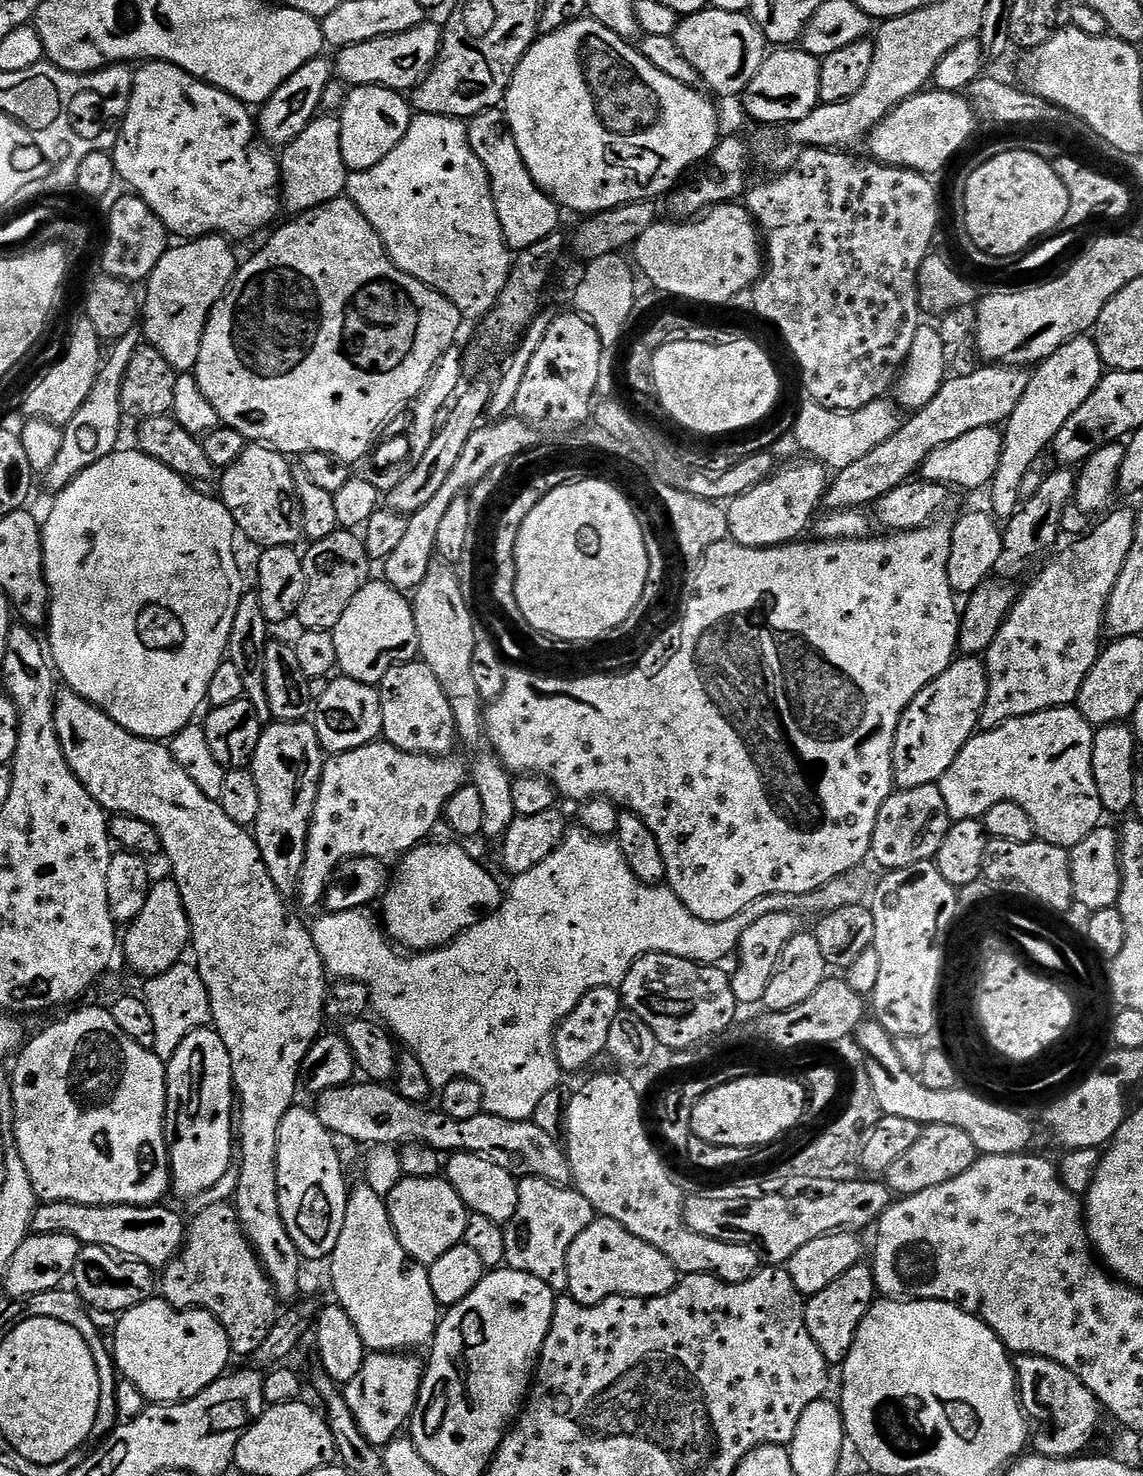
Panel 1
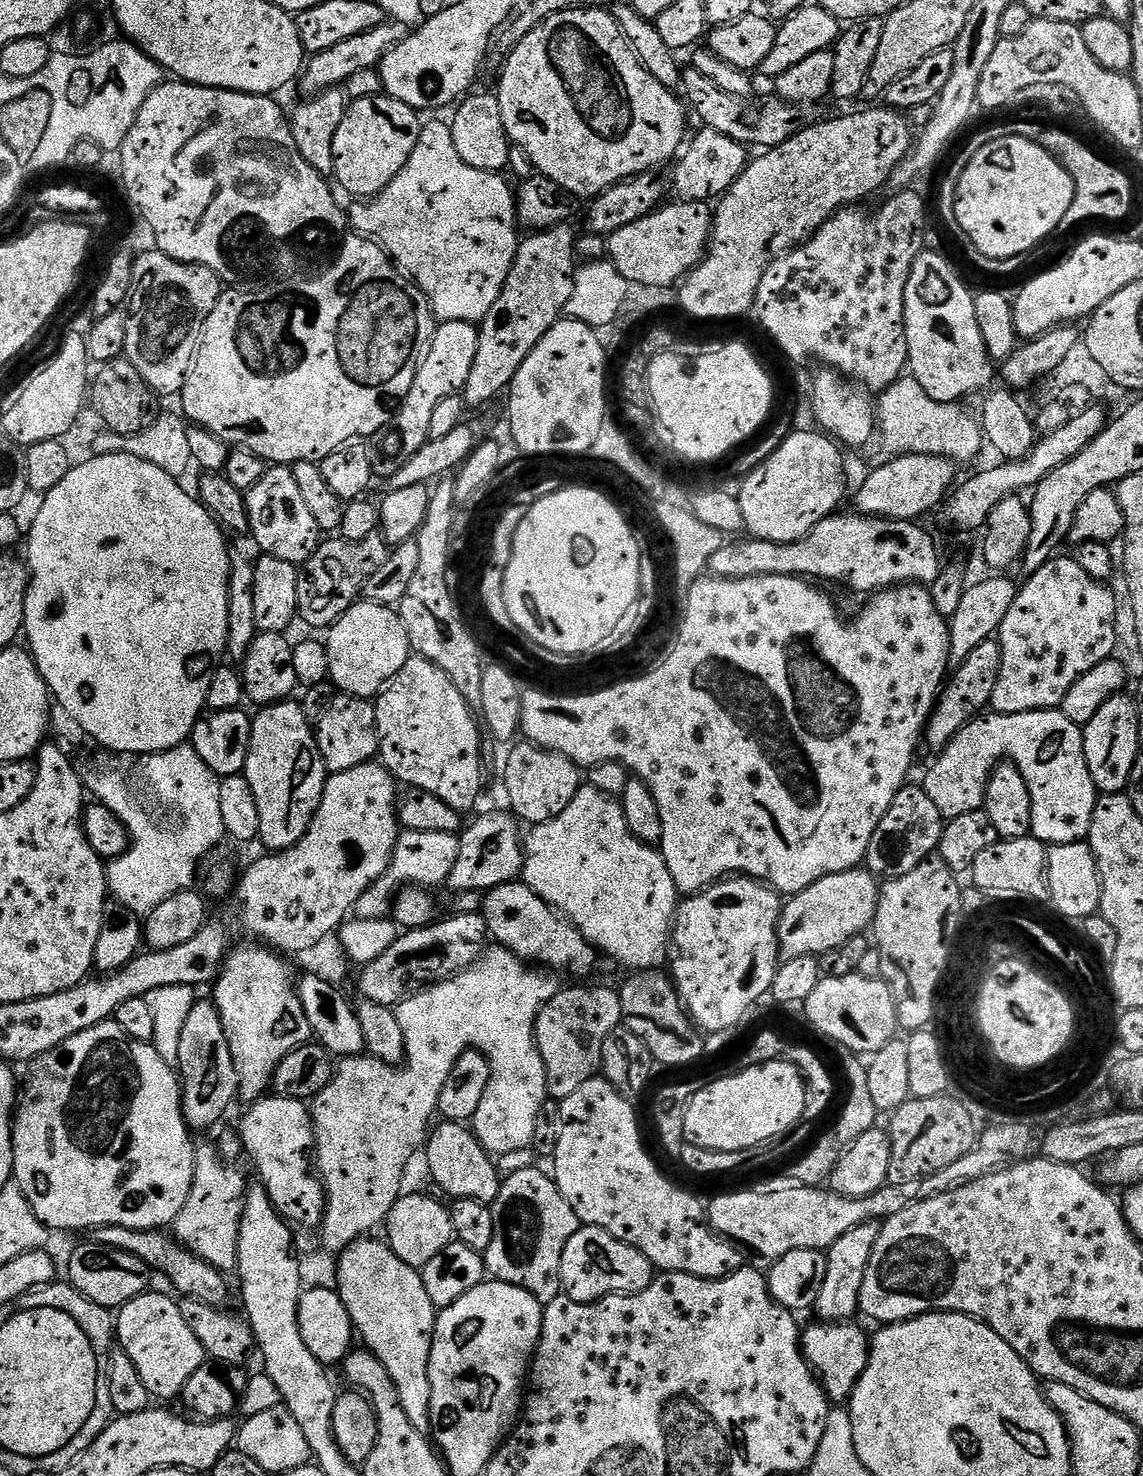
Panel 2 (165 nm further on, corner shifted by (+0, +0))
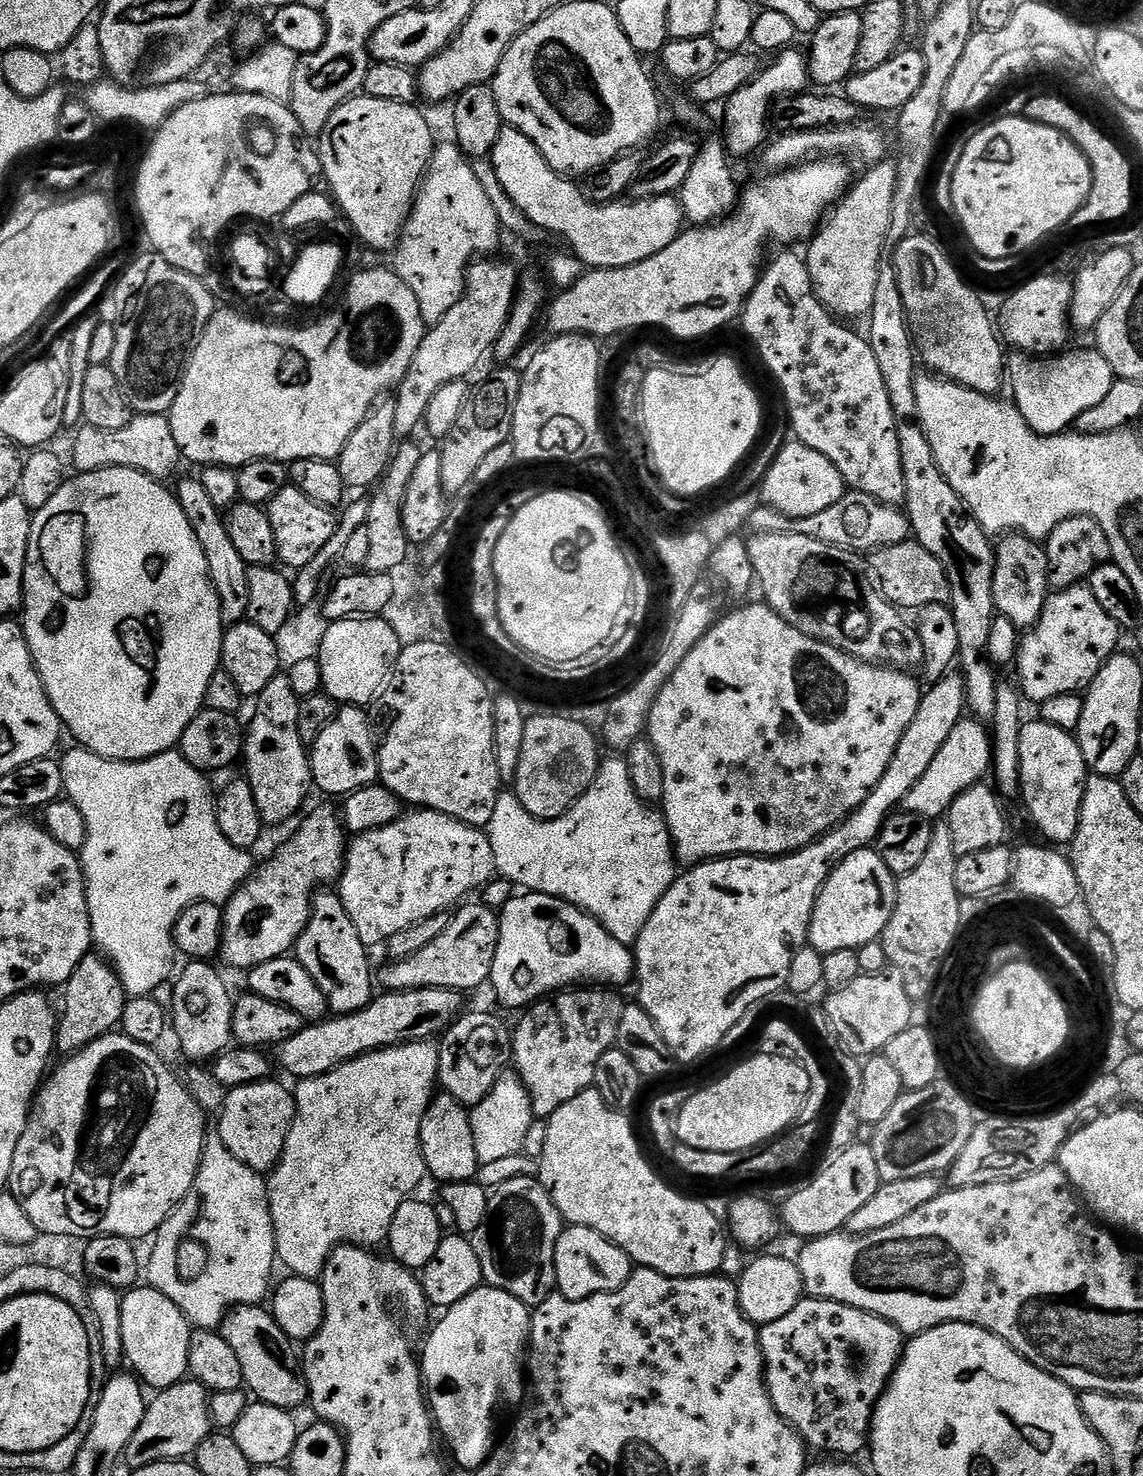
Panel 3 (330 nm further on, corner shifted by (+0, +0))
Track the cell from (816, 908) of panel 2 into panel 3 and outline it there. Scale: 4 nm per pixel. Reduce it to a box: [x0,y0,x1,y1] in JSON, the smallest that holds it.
[808,847,897,953]

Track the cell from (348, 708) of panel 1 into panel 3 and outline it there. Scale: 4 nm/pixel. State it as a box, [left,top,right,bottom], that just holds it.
[311,706,380,798]

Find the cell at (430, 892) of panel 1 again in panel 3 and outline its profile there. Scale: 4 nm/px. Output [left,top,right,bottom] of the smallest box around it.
[490,890,636,1010]

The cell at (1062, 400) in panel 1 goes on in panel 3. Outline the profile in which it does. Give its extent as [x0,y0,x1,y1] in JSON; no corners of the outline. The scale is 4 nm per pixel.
[994,534,1048,630]

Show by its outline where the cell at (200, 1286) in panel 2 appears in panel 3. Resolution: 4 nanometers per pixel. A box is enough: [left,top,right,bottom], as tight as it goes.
[218,1304,309,1410]

